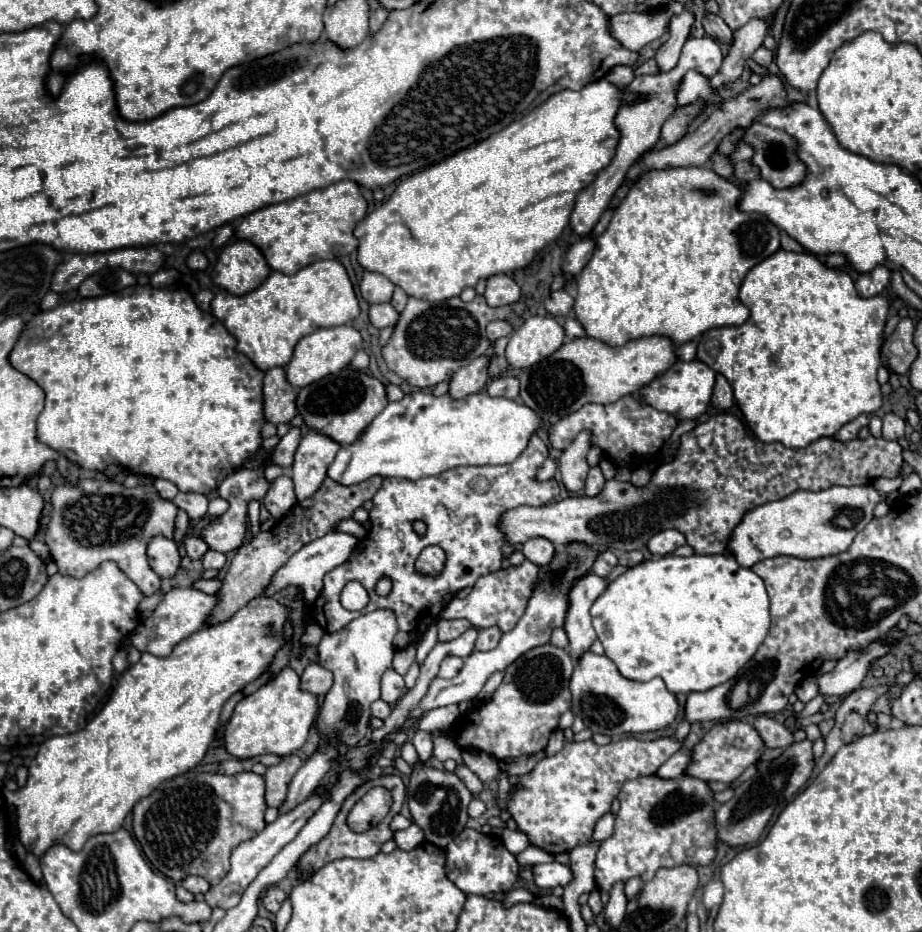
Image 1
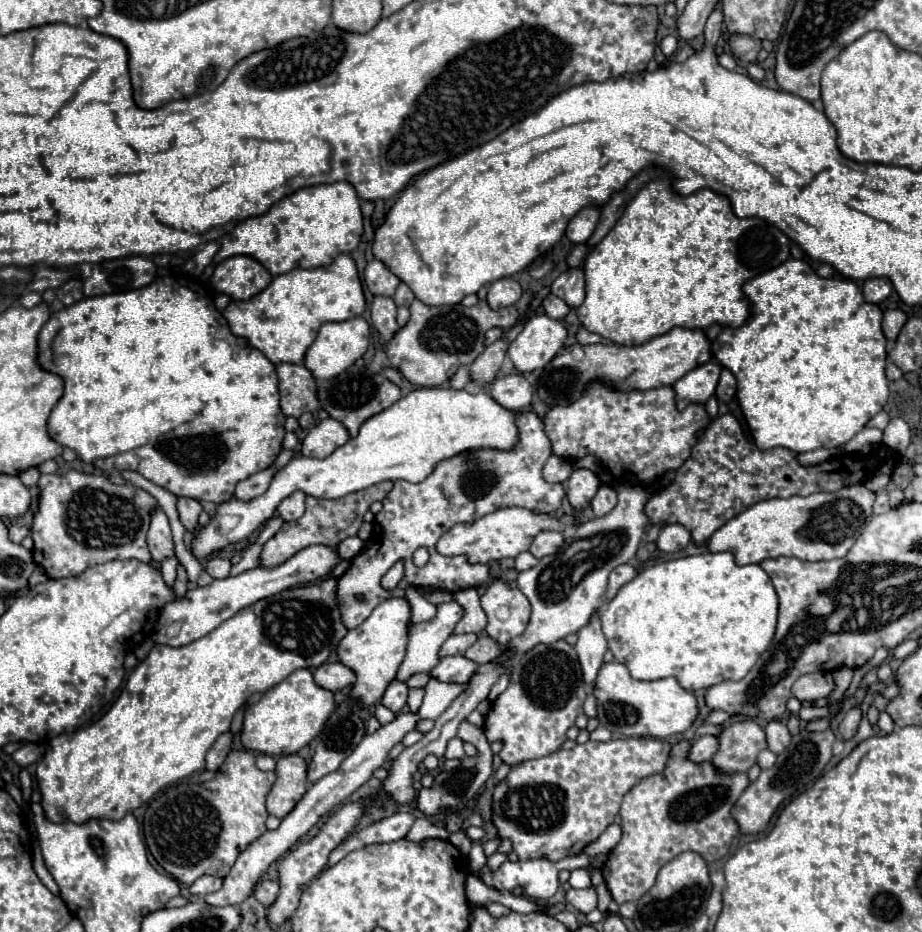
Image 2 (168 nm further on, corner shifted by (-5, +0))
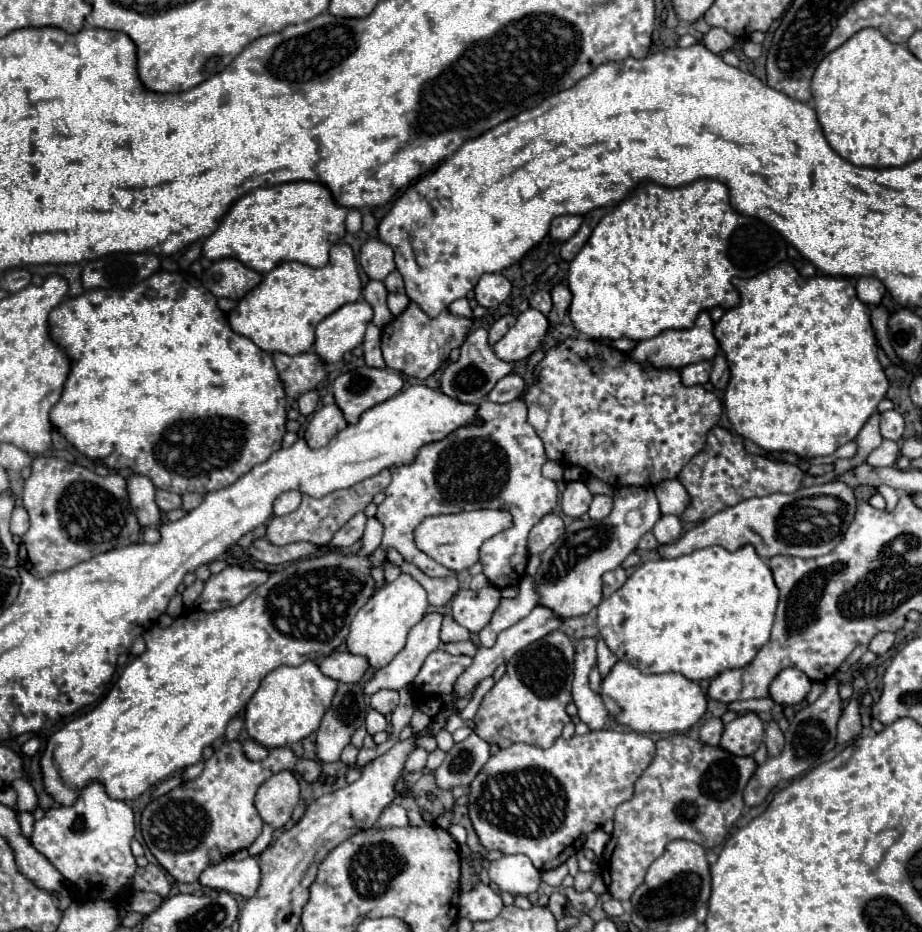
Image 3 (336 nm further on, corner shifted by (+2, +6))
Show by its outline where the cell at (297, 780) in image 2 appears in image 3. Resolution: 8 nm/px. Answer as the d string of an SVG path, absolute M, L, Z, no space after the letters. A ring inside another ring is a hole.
M282 771L260 785L260 789L256 791L254 805L264 823L272 825L274 829L280 829L292 817L292 811L298 805L298 797L298 779L290 771Z

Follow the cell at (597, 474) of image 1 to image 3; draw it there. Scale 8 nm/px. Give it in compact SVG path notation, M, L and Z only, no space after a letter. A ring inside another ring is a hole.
M596 495L596 497L592 499L592 503L590 503L588 515L590 515L592 519L600 521L600 519L608 517L610 511L612 511L612 497L608 497L608 495Z

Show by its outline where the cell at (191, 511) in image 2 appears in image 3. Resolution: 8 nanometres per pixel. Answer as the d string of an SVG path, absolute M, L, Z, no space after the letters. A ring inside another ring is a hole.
M156 489L156 505L166 513L166 511L172 511L172 509L178 509L182 503L180 495L176 493L170 493L170 491L164 491L164 489Z

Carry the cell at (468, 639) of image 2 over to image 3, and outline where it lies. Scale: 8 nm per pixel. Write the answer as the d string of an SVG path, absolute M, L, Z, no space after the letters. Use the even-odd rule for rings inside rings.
M446 615L444 621L442 621L440 639L444 643L450 643L450 641L468 641L470 639L470 631L466 627L460 627L450 615Z

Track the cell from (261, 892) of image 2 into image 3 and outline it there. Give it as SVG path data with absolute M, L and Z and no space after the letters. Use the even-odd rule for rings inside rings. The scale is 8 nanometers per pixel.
M254 857L242 861L224 859L202 871L200 883L216 891L228 891L242 897L252 897L260 885L260 867Z

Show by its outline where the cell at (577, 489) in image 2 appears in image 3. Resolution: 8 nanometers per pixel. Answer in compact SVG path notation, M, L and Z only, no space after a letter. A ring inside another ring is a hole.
M572 481L566 485L566 491L562 493L562 511L572 517L572 519L580 519L588 513L588 507L592 503L592 495L588 491L588 487L582 481Z

